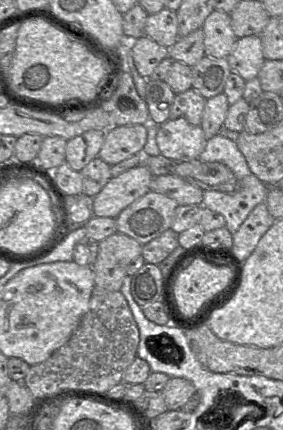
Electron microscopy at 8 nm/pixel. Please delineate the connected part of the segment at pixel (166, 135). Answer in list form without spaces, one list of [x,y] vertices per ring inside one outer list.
[[[179,118],[157,126],[156,141],[161,155],[174,161],[190,161],[199,158],[208,140],[201,126]]]

